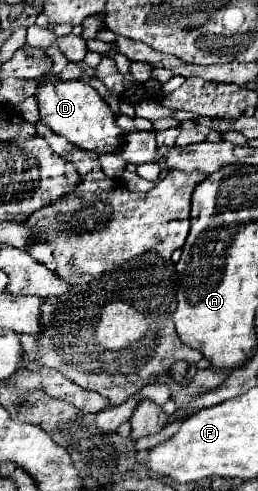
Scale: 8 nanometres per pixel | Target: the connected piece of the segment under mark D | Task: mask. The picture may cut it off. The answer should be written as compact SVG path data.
M46 74L38 80L34 98L38 102L42 124L50 126L56 134L70 140L82 150L92 152L116 152L122 142L122 128L114 124L114 112L100 98L100 94L84 80L66 80L62 82L54 74Z

